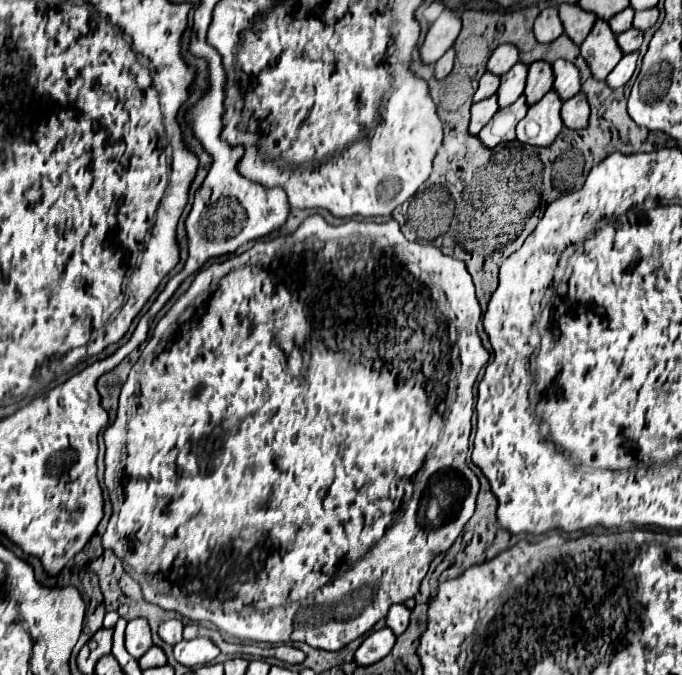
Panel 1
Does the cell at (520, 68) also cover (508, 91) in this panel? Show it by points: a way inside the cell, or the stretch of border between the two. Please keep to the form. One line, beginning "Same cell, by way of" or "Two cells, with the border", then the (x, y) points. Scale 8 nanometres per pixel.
Same cell, by way of (516, 80)

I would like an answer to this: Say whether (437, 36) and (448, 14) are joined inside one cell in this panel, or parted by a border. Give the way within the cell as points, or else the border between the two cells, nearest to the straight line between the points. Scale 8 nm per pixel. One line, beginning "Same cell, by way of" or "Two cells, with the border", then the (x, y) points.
Same cell, by way of (446, 25)

